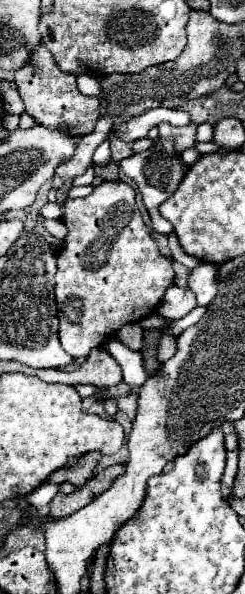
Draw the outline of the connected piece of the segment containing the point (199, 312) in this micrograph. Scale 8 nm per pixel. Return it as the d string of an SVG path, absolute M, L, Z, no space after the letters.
M195 307L189 315L185 315L185 317L181 317L181 319L175 319L175 321L171 321L169 325L167 325L167 333L171 335L171 337L177 337L179 333L183 333L187 327L191 327L191 325L195 325L201 317L203 317L203 313L205 313L207 309L205 307Z

